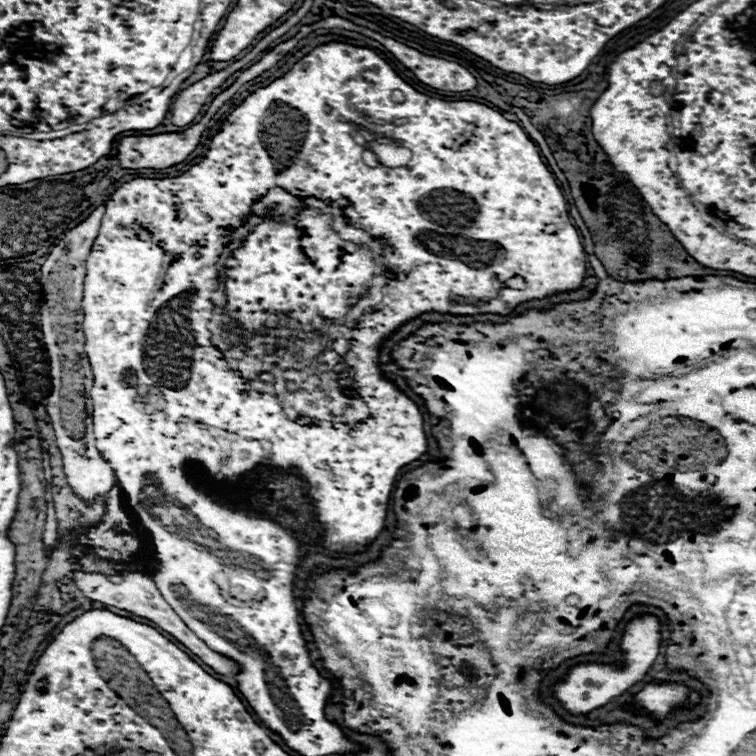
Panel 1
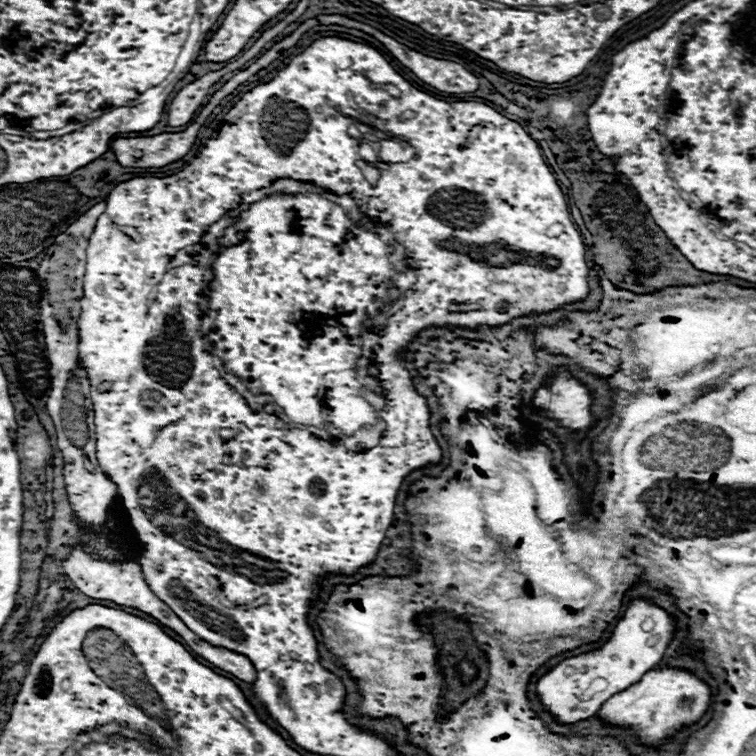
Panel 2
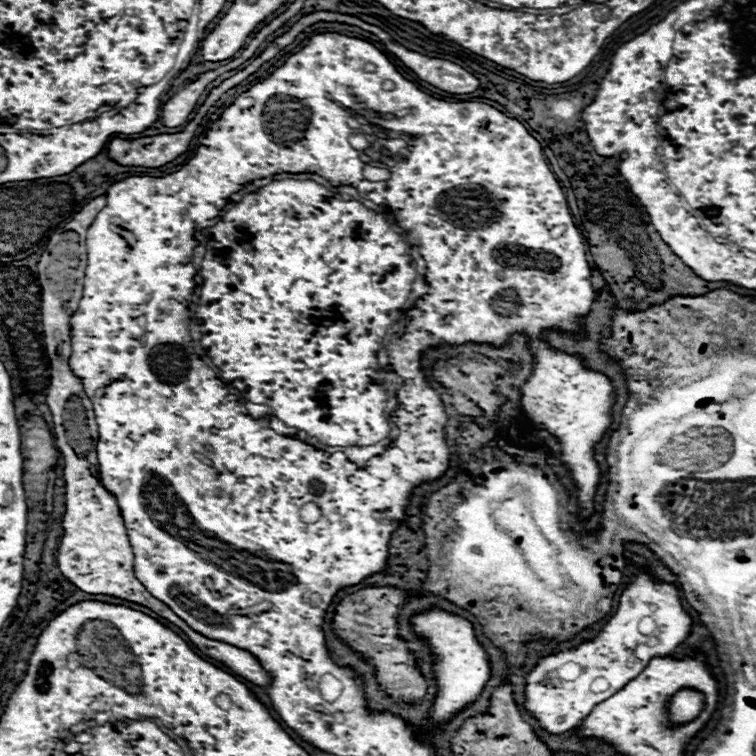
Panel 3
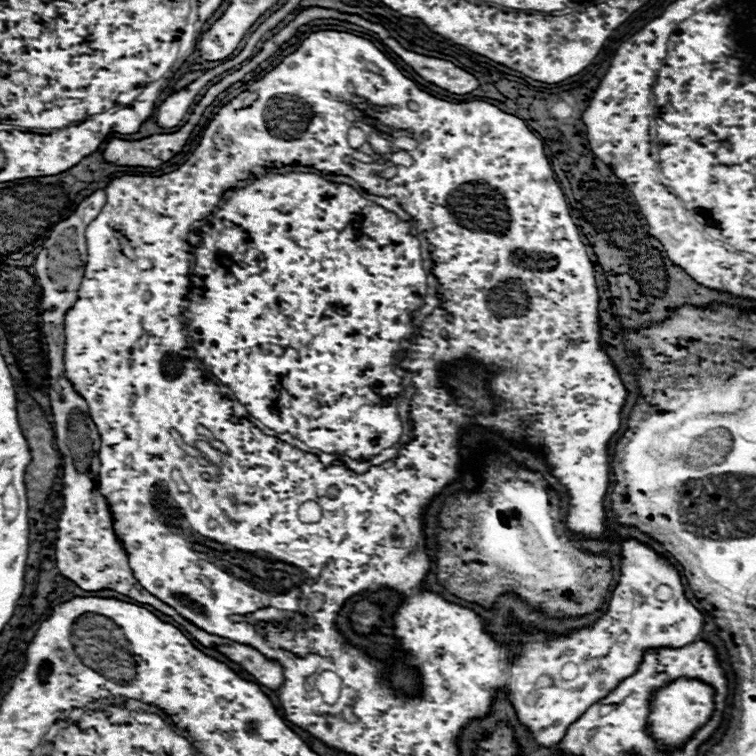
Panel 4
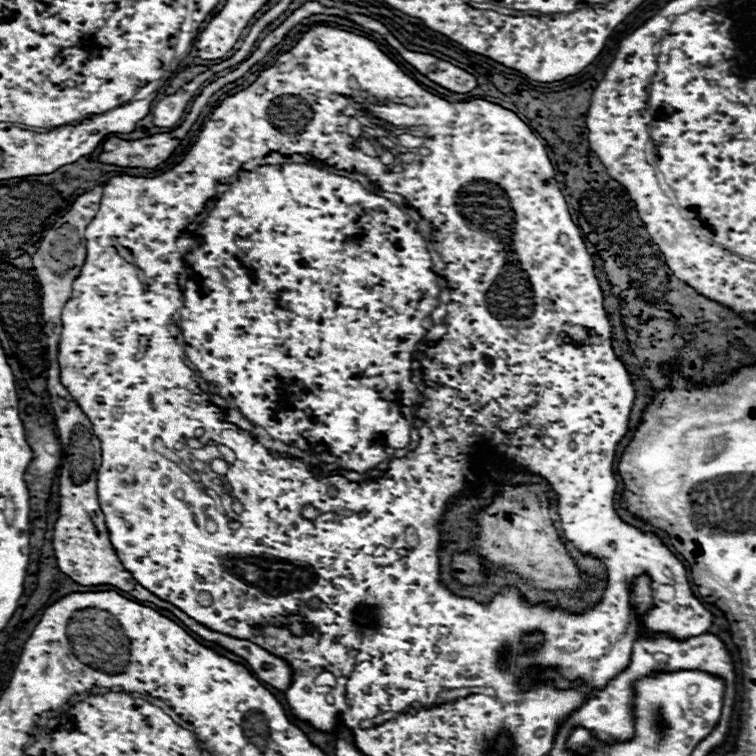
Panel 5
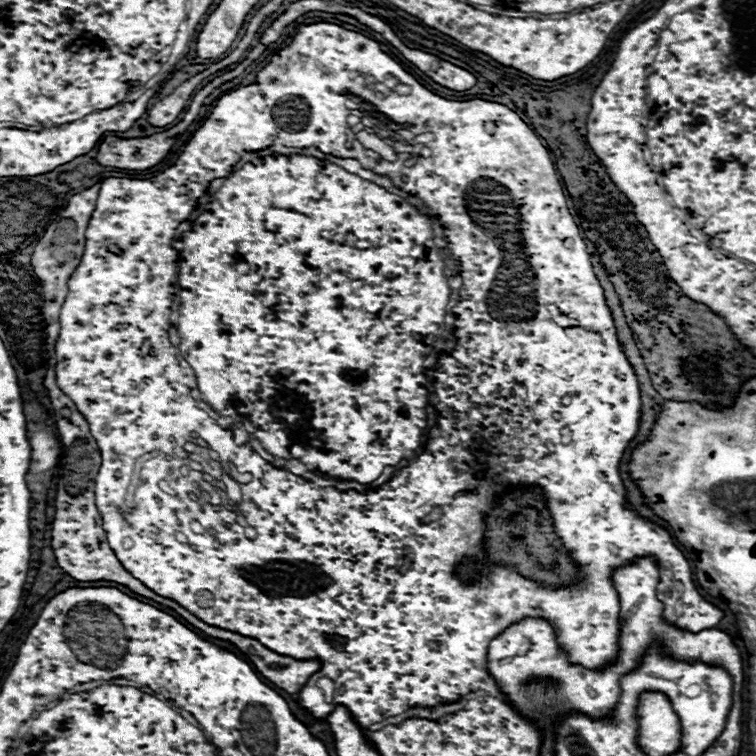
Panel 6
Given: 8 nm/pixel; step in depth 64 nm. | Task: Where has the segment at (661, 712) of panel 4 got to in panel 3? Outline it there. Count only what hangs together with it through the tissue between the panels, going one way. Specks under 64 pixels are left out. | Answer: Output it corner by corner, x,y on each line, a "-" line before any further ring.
684,690
678,692
672,698
670,704
670,712
672,712
672,720
674,722
688,722
694,716
698,716
698,712
702,710
702,694
696,690

